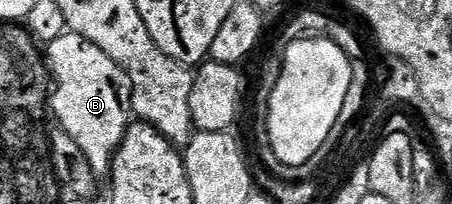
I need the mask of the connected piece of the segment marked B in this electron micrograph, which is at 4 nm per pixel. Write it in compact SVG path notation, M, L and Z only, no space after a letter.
M66 31L59 38L46 46L45 57L49 62L49 73L53 78L53 92L49 97L49 105L53 110L53 117L56 117L58 128L64 129L85 151L85 159L89 159L89 167L97 175L103 175L111 168L111 160L123 142L123 136L127 134L128 125L132 124L133 114L131 111L131 80L129 75L101 47L89 43L81 35Z

